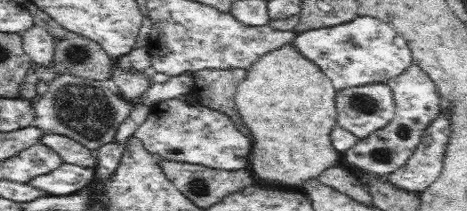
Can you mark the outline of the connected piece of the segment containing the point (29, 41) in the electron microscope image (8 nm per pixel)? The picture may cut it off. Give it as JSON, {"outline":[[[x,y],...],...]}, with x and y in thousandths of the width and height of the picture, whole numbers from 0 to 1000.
{"outline":[[[73,114],[45,156],[47,227],[64,265],[71,303],[103,322],[113,284],[118,194],[99,133]]]}

